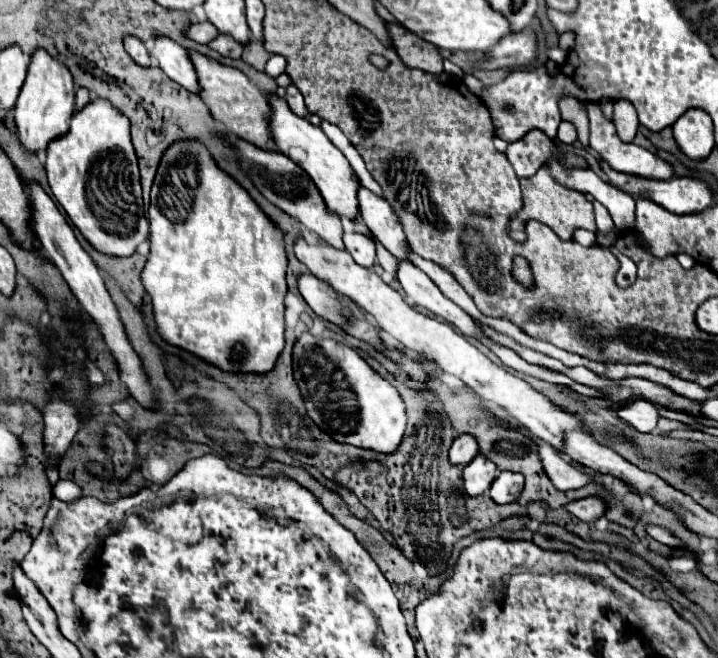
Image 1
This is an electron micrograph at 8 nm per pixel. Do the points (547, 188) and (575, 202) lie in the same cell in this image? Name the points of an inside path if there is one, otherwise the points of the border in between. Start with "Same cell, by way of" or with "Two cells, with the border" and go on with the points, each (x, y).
Same cell, by way of (561, 199)

